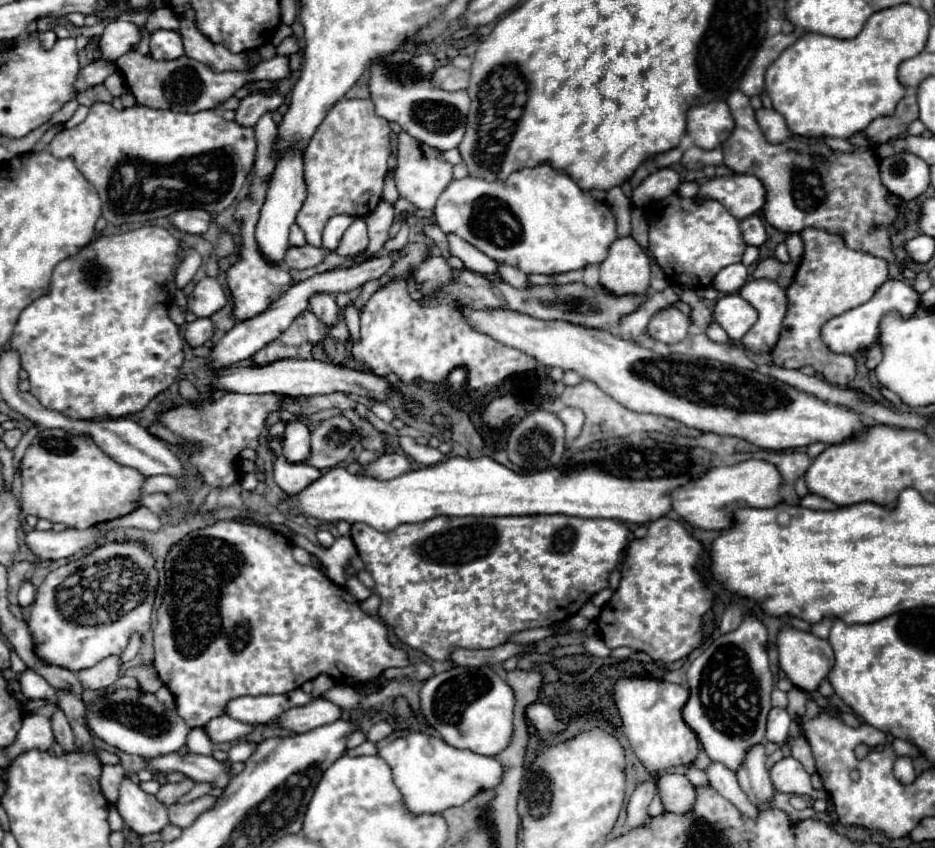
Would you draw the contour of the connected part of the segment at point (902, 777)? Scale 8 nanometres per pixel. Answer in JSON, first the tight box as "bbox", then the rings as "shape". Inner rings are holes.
{"bbox":[895,757,915,783],"shape":[[[899,757],[895,761],[895,775],[901,783],[911,783],[915,779],[915,771],[913,771],[913,763],[911,757]]]}

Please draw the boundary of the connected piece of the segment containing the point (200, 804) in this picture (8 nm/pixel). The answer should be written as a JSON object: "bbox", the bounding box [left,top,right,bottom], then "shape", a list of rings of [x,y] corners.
{"bbox":[167,795,215,829],"shape":[[[203,795],[189,803],[173,803],[167,809],[169,821],[181,829],[189,827],[189,823],[193,823],[193,819],[197,819],[197,815],[201,815],[201,811],[207,811],[209,807],[213,807],[213,803],[215,803],[213,795]]]}

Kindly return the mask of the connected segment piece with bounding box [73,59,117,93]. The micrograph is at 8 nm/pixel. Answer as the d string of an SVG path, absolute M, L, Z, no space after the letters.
M103 59L93 61L91 65L87 65L87 67L83 67L83 69L79 71L79 75L77 75L75 83L73 83L75 93L83 93L83 91L87 91L87 89L91 89L91 87L103 83L105 77L111 75L113 71L117 71L115 63L103 61Z

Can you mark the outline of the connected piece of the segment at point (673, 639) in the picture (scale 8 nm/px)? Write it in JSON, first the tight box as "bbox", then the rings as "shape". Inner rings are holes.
{"bbox":[597,517,713,663],"shape":[[[661,517],[649,525],[649,533],[643,539],[635,539],[627,547],[627,559],[621,563],[621,583],[613,593],[609,603],[601,609],[597,617],[597,627],[601,639],[607,647],[631,647],[635,651],[645,651],[655,661],[673,663],[687,657],[703,641],[701,621],[703,615],[713,607],[713,595],[707,581],[703,579],[697,563],[703,553],[703,543],[689,535],[689,531],[673,519]]]}

